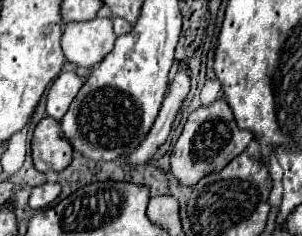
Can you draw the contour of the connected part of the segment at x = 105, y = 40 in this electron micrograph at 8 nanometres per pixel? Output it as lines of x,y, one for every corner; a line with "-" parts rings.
96,16
88,22
64,24
62,50
68,62
92,68
114,48
114,40
116,34
112,30
112,20

